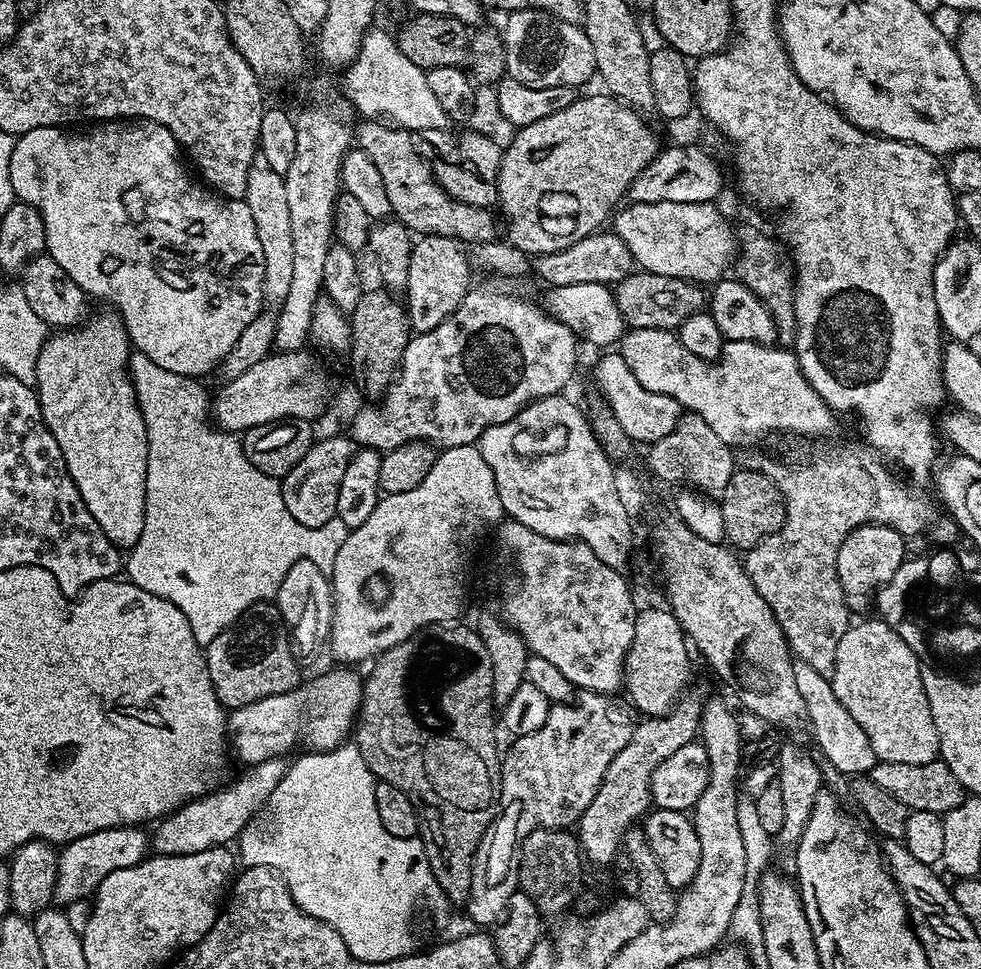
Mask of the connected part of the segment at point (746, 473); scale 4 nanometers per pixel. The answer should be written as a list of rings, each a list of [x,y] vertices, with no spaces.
[[[741,467],[735,471],[730,482],[726,483],[724,490],[719,493],[718,503],[725,522],[724,540],[736,550],[758,546],[758,542],[777,532],[786,518],[784,495],[770,477],[755,472],[753,468]]]

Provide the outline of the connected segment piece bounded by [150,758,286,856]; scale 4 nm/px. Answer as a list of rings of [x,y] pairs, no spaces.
[[[280,758],[253,764],[245,767],[244,773],[229,788],[217,787],[207,796],[189,800],[181,808],[175,808],[155,825],[156,833],[153,831],[150,836],[151,851],[157,856],[181,856],[231,845],[231,840],[233,843],[240,831],[255,820],[268,803],[274,794],[274,786],[282,782],[285,767],[285,761]]]

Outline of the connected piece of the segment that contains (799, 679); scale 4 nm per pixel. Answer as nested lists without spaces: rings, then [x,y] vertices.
[[[796,660],[792,665],[794,682],[798,684],[798,694],[802,694],[802,702],[806,702],[810,732],[820,747],[819,755],[829,760],[840,772],[845,772],[848,778],[859,777],[861,774],[871,773],[878,762],[874,754],[874,746],[870,746],[870,738],[866,732],[850,718],[850,710],[836,700],[829,677],[818,674],[814,666],[806,666],[806,662]]]

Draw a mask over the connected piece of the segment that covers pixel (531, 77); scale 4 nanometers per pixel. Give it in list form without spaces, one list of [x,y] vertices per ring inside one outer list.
[[[523,8],[511,13],[502,25],[502,53],[505,58],[507,75],[511,79],[522,82],[531,88],[545,88],[546,86],[570,86],[579,89],[588,79],[593,79],[596,71],[594,62],[594,46],[590,46],[590,38],[584,33],[580,24],[562,22],[545,12],[533,8]]]

